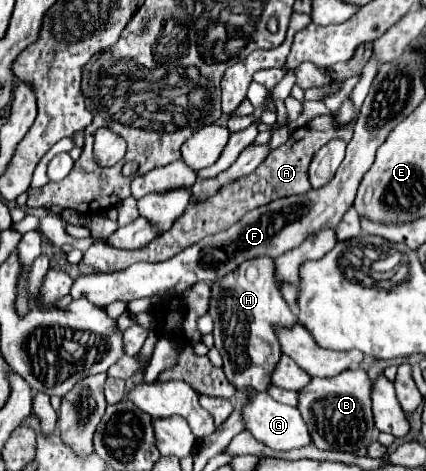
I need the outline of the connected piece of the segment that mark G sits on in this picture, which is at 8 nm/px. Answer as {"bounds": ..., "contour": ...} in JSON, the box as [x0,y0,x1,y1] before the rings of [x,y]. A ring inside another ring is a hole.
{"bounds":[244,391,312,451],"contour":[[[250,391],[250,403],[246,405],[244,411],[246,417],[246,429],[264,445],[278,449],[278,451],[290,451],[290,449],[298,449],[298,447],[306,447],[312,443],[312,437],[308,433],[308,427],[300,415],[300,411],[296,407],[290,405],[282,405],[278,401],[274,401],[268,393],[256,393]]]}

